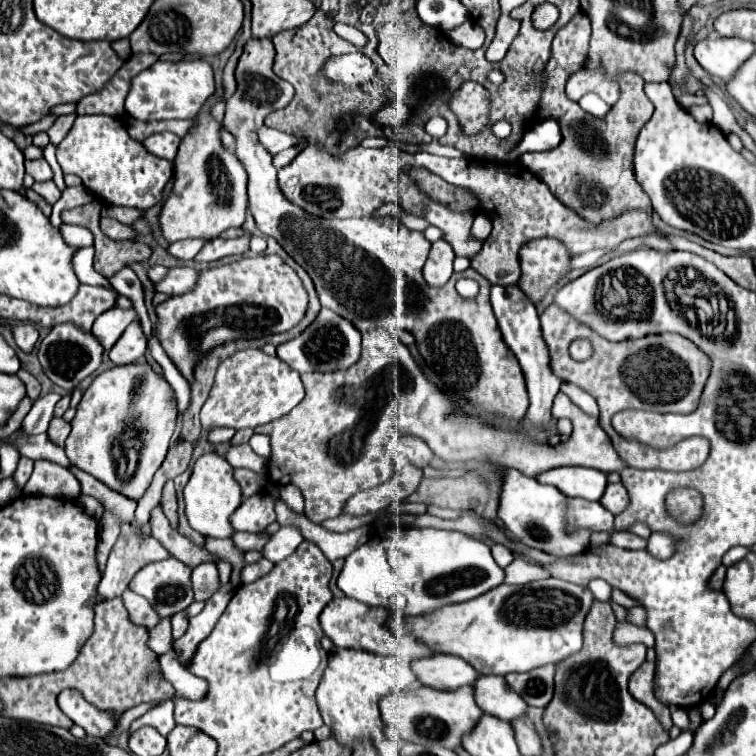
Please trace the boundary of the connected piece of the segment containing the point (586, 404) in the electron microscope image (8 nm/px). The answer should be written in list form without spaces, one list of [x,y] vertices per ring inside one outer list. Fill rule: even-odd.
[[[562,383],[562,389],[560,389],[560,391],[566,393],[568,399],[570,399],[574,405],[578,405],[584,413],[588,413],[588,415],[592,415],[592,417],[598,419],[598,405],[596,405],[596,401],[594,401],[592,395],[588,395],[586,391],[578,389],[578,387],[572,385],[572,383]]]

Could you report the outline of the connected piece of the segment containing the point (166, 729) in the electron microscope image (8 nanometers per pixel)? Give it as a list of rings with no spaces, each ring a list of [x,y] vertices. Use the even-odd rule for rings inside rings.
[[[166,701],[162,707],[148,711],[146,715],[142,715],[140,719],[136,719],[136,721],[130,725],[130,733],[134,733],[134,731],[140,729],[140,727],[150,725],[150,727],[154,727],[160,735],[166,737],[166,735],[176,727],[174,717],[172,717],[172,709],[174,709],[174,703],[172,703],[172,701]]]

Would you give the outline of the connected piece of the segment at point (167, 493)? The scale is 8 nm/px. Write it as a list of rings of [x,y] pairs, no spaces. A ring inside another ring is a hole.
[[[166,481],[166,485],[164,485],[164,493],[162,493],[162,509],[164,509],[164,515],[168,517],[172,529],[178,529],[178,515],[176,515],[178,499],[176,499],[174,481]]]

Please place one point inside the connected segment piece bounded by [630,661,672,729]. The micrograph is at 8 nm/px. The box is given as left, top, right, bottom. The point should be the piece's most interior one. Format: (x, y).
(642, 682)

